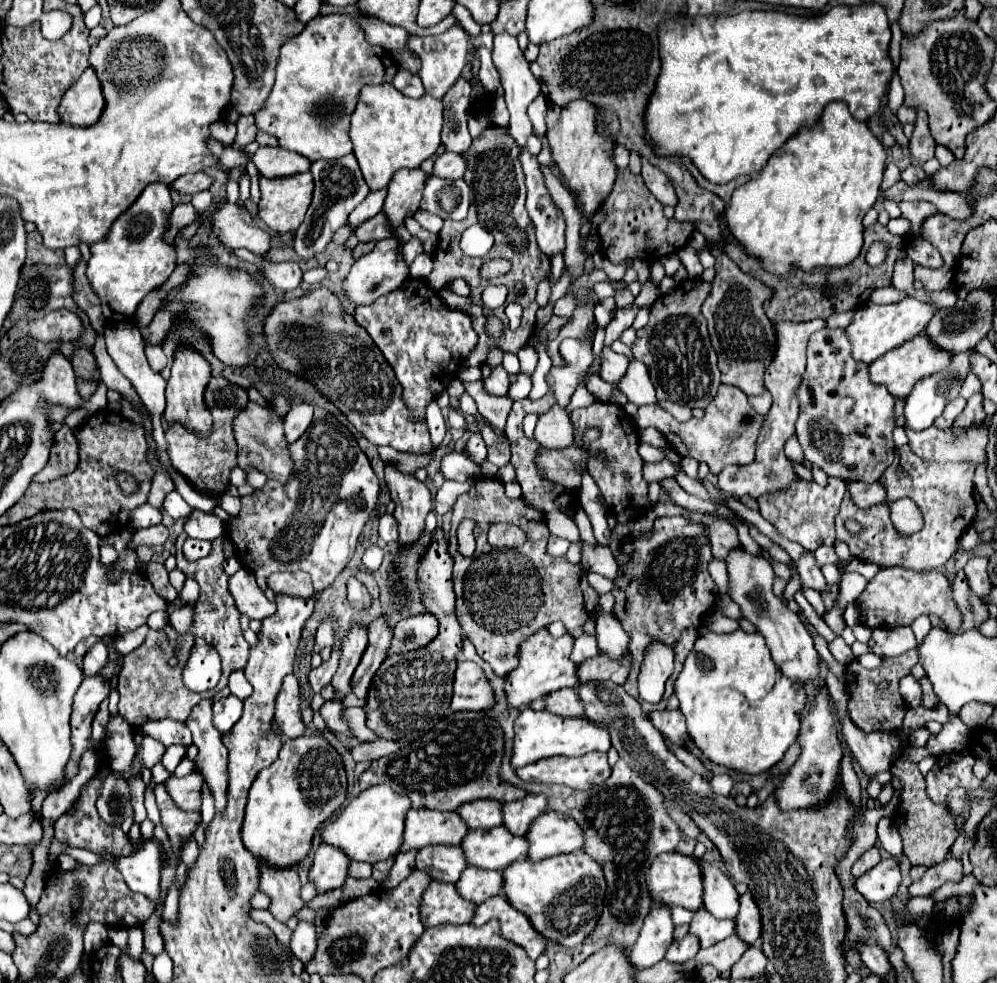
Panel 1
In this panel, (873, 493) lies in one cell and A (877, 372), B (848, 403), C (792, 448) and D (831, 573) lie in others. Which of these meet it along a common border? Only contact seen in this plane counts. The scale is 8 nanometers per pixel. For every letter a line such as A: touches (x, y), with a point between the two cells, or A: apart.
A: apart
B: touches (863, 481)
C: apart
D: apart

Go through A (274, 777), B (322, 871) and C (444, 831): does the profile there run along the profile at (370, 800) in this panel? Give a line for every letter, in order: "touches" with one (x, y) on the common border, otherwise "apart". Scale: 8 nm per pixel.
A: touches (343, 805)
B: touches (338, 849)
C: touches (403, 829)

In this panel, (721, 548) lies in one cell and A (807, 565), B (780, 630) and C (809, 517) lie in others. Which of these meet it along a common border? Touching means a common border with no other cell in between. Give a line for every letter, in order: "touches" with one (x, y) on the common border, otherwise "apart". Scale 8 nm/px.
A: apart
B: touches (731, 550)
C: apart

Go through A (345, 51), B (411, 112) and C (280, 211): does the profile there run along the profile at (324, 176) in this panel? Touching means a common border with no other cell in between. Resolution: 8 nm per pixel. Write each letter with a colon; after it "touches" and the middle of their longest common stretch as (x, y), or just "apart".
A: touches (332, 159)
B: touches (361, 171)
C: touches (311, 200)

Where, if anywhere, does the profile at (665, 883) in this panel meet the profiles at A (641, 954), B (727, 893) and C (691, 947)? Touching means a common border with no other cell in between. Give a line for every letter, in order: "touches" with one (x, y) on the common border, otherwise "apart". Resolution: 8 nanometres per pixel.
A: touches (662, 906)
B: touches (702, 881)
C: apart

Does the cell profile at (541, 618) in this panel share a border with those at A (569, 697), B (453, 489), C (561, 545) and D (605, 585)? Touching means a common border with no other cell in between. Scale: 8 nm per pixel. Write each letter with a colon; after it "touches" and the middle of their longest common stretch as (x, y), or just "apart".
A: apart
B: touches (463, 494)
C: touches (547, 550)
D: touches (591, 585)

